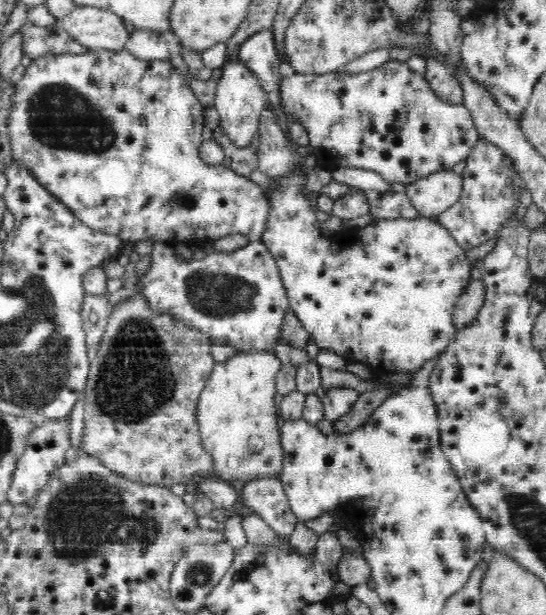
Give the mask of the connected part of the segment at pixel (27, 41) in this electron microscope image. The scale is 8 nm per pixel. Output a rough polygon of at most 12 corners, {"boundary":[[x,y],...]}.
{"boundary":[[56,22],[26,23],[23,54],[85,54]]}

